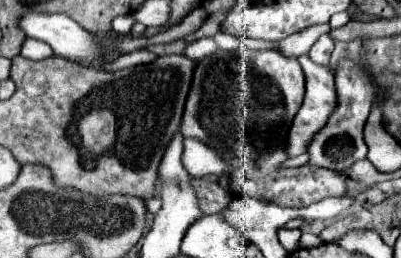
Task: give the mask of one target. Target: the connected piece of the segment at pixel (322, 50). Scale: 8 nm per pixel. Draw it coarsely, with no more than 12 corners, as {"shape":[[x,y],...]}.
{"shape":[[322,35],[310,49],[310,59],[328,67],[334,41]]}

